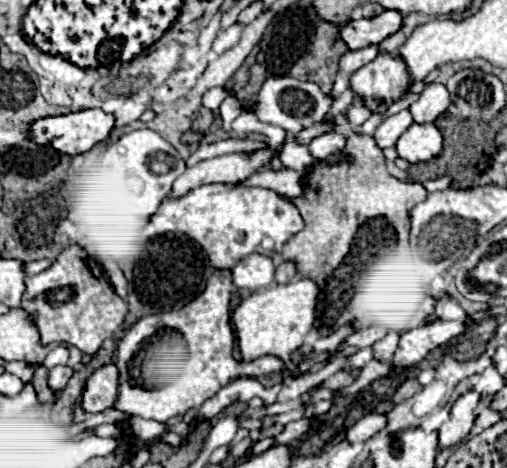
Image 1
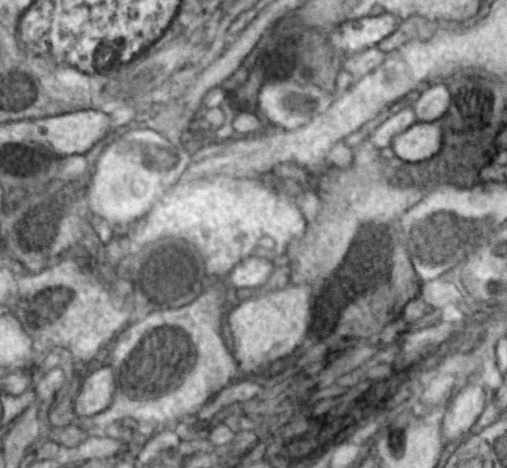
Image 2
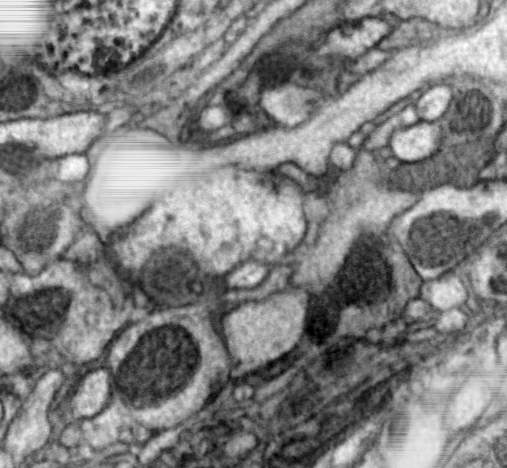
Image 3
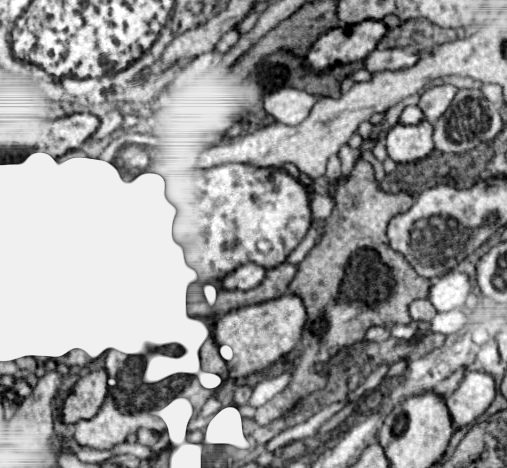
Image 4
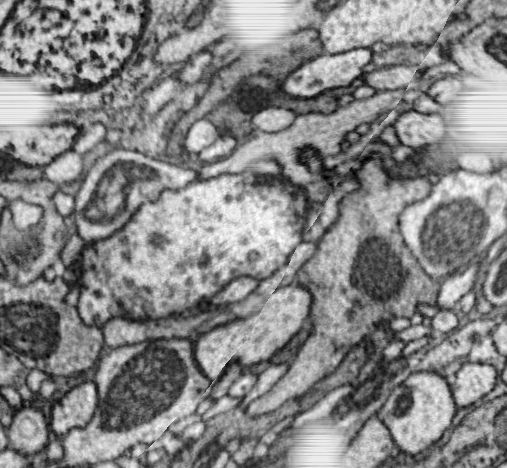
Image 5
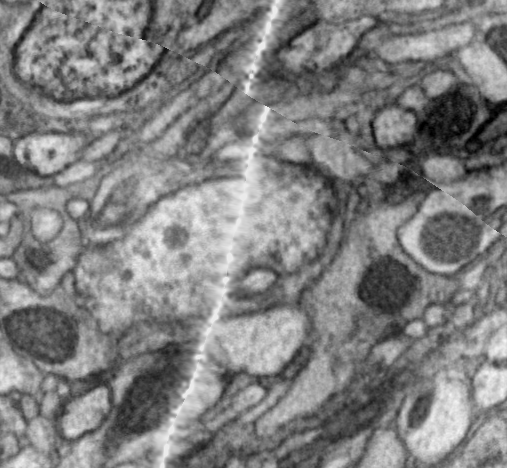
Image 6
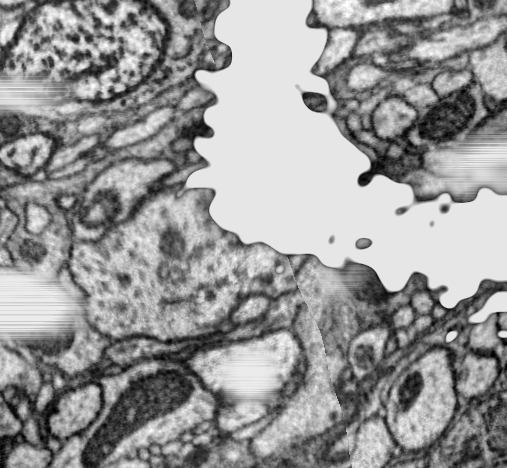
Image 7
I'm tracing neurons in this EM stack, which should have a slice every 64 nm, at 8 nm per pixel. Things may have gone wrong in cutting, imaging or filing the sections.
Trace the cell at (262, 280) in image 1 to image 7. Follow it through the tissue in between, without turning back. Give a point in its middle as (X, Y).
(251, 309)

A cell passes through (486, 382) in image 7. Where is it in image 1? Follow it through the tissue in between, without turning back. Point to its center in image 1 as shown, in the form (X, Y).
(462, 420)

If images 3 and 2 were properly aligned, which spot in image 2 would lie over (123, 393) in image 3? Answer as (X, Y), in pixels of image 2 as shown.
(123, 393)

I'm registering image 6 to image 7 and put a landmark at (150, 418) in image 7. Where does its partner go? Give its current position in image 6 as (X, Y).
(161, 420)

